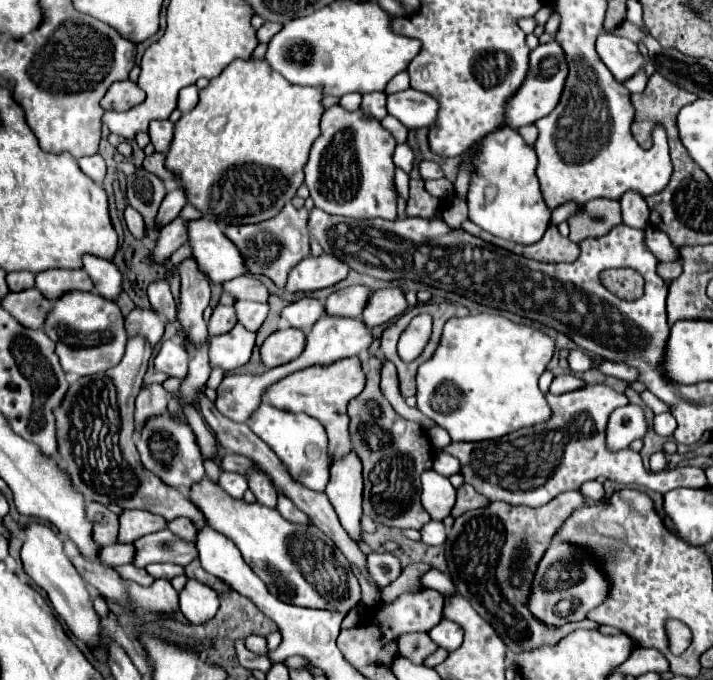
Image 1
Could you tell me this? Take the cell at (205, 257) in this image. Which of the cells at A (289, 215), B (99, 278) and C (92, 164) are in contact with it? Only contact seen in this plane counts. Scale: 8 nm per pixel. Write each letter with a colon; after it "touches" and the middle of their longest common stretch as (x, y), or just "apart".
A: touches (235, 247)
B: apart
C: apart

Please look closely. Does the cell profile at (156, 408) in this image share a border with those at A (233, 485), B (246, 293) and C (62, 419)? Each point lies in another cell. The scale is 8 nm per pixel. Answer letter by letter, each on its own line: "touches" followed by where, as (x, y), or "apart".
A: apart
B: apart
C: touches (133, 411)

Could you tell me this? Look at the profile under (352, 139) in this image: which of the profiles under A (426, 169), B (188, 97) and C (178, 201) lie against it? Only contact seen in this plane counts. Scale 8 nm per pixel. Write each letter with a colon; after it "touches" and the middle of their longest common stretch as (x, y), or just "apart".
A: apart
B: apart
C: apart

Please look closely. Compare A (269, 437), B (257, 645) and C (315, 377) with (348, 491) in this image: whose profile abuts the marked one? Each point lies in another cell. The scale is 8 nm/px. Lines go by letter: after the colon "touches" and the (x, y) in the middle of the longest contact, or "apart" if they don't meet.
A: touches (328, 478)
B: apart
C: touches (341, 459)

